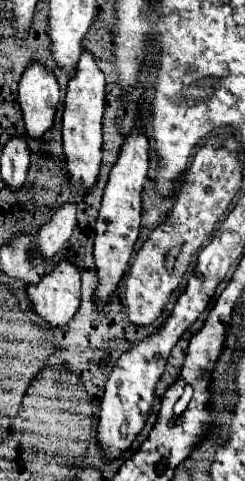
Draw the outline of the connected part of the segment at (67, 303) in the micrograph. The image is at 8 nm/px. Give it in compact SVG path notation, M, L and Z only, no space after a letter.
M64 260L38 286L28 286L26 294L42 326L66 328L80 308L80 272Z

